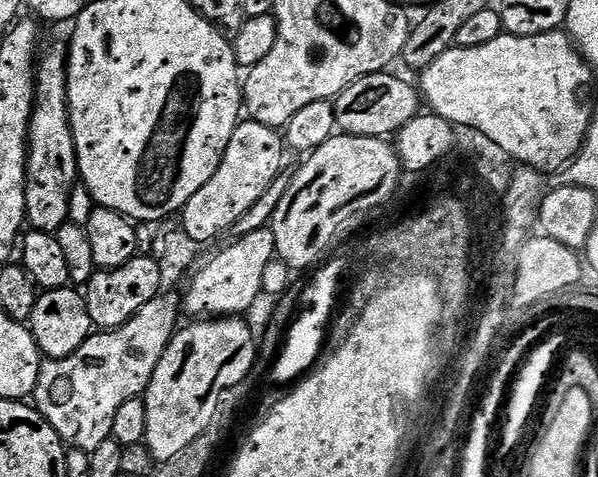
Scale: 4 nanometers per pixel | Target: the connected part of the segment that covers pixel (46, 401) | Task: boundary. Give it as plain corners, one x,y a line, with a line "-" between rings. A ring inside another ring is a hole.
168,292
151,298
151,302
147,302
147,306
143,306
143,310
139,310
139,314
135,314
135,318
131,318
123,326
94,331
85,339
83,346
75,350
75,354
62,360
46,359
42,363
39,382
33,391
32,399
42,418
55,430
58,441
64,442
69,448
78,448
87,453
93,452
102,442
111,439
115,413
119,410
119,406
123,406
123,402
128,400
144,397
164,351
167,350
168,344
179,328
177,319
182,319
183,316
182,297
178,293
176,296
175,293

